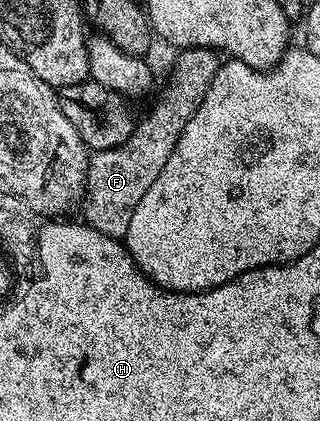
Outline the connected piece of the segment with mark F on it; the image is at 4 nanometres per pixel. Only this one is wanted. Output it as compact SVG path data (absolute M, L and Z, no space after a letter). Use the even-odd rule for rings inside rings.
M186 47L176 54L177 60L169 71L169 80L157 104L150 109L149 116L134 126L127 141L106 151L90 154L87 180L89 208L84 218L90 227L108 235L123 237L127 233L135 205L143 201L143 193L151 189L155 177L159 177L163 165L167 165L183 128L187 126L187 121L191 121L191 117L195 117L195 109L203 105L203 97L207 97L207 89L211 89L211 81L215 81L215 73L223 62L222 56L211 47Z

